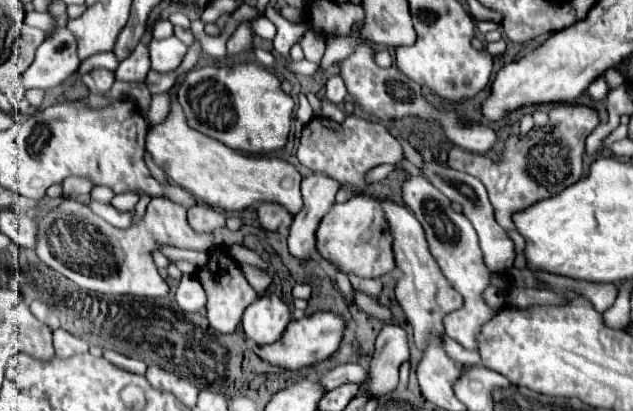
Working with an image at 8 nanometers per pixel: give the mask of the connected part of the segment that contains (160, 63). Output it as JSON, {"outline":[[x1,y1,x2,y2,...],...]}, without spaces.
{"outline":[[176,36,166,40,152,40,148,50,152,54,152,68,156,72,164,72,164,60,176,60]]}

